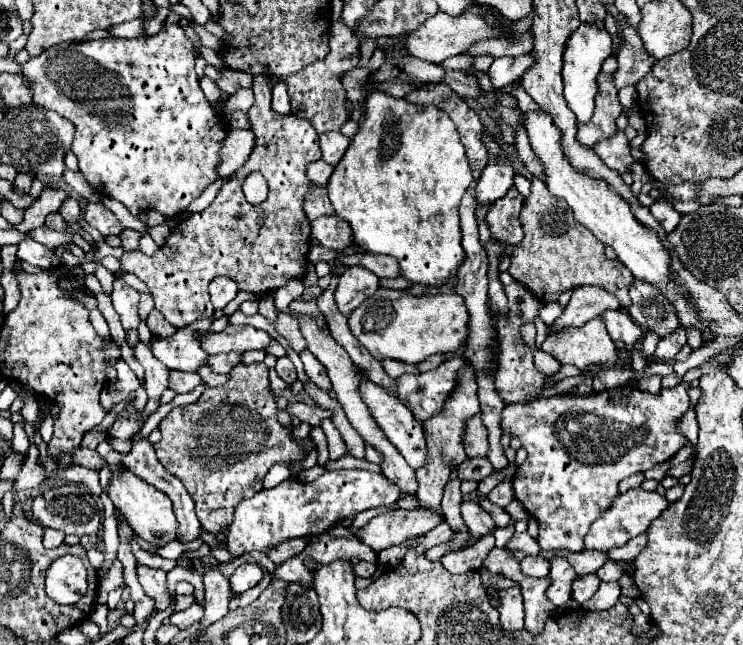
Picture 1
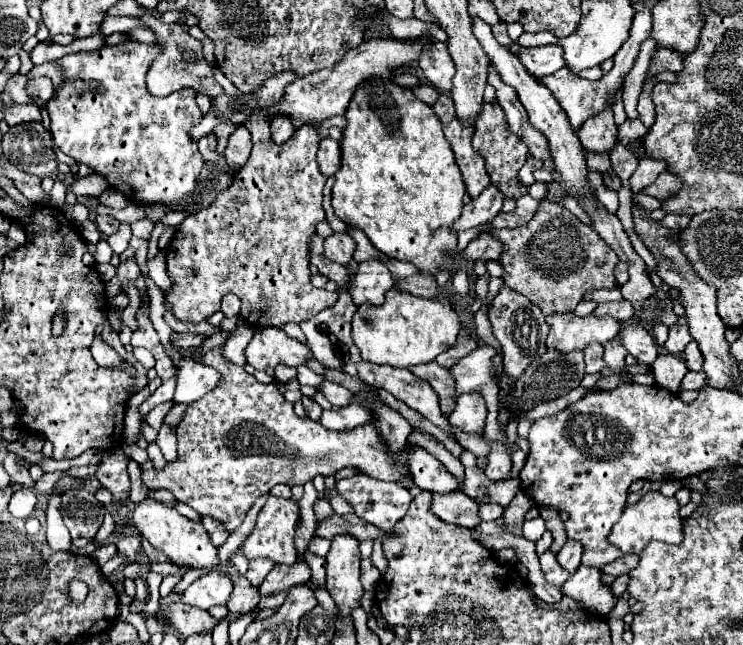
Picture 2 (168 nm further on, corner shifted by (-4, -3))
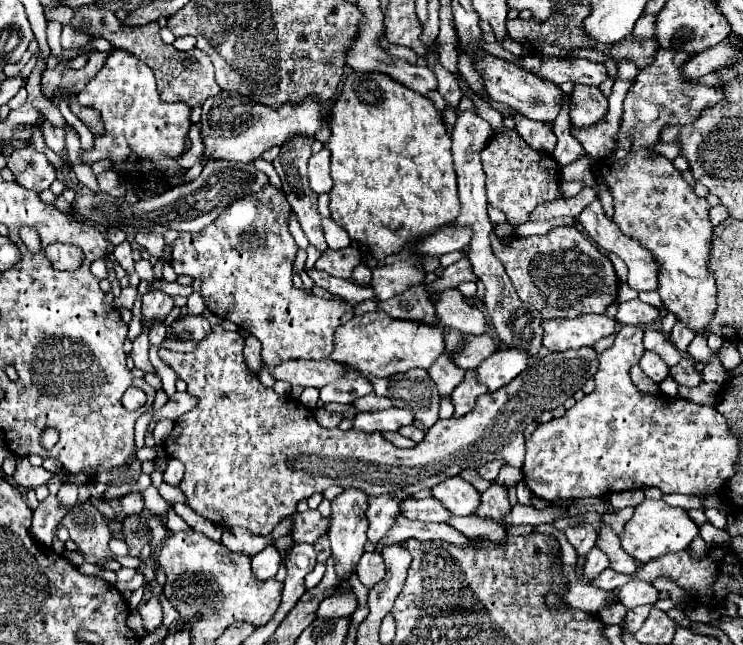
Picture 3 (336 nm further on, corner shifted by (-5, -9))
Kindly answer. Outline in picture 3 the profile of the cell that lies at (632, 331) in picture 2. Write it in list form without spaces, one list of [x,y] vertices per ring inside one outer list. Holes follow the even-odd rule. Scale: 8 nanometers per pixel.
[[[644,352],[644,356],[642,356],[642,360],[640,360],[640,368],[644,370],[644,374],[650,378],[650,380],[654,380],[656,384],[658,382],[662,382],[666,376],[668,376],[668,366],[664,364],[664,360],[662,358],[658,358],[654,352]]]

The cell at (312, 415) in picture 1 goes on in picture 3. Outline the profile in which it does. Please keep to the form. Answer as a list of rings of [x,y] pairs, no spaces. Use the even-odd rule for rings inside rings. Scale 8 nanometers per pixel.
[[[390,408],[390,410],[378,410],[370,414],[356,414],[354,428],[364,432],[398,432],[402,426],[414,424],[414,416],[410,410]]]

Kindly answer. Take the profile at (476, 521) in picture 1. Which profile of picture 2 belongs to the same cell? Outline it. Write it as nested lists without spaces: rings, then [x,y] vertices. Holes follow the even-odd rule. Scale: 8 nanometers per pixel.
[[[463,492],[433,494],[433,512],[445,522],[455,522],[467,528],[473,528],[481,522],[479,504]]]

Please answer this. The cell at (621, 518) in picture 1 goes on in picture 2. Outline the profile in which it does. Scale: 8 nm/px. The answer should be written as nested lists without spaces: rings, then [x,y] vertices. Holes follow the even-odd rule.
[[[647,492],[639,502],[629,504],[609,534],[609,542],[625,554],[639,554],[651,540],[661,540],[667,544],[679,544],[683,540],[679,502],[663,496],[661,492]]]

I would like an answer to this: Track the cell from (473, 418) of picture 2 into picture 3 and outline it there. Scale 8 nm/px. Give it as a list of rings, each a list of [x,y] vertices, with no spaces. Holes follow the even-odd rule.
[[[466,370],[464,380],[452,392],[452,402],[456,406],[456,414],[454,416],[468,414],[474,408],[476,398],[480,394],[486,394],[486,392],[488,392],[488,388],[484,384],[478,384],[478,380],[474,380],[474,370]]]

